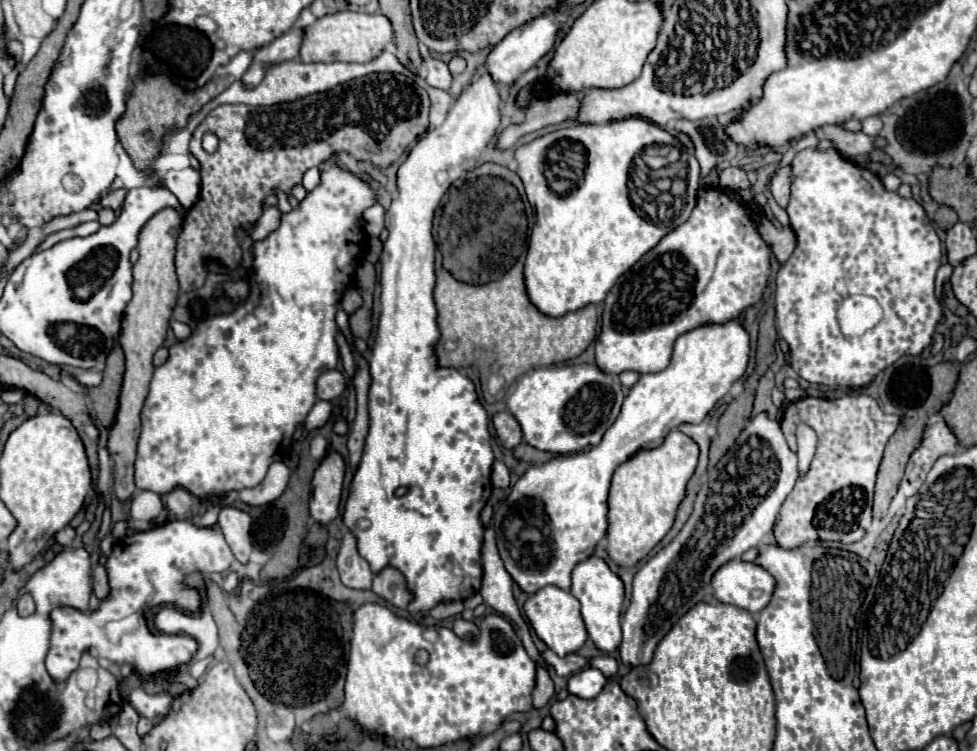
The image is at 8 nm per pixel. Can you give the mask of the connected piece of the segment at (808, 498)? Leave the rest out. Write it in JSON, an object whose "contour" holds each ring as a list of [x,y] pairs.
{"contour":[[[846,395],[838,399],[816,399],[816,397],[804,397],[794,403],[790,403],[782,417],[782,431],[792,451],[796,451],[796,427],[798,423],[810,425],[818,435],[818,445],[814,459],[810,463],[810,469],[804,477],[798,477],[794,489],[786,497],[782,509],[780,509],[780,525],[776,521],[774,535],[776,541],[780,541],[782,549],[796,549],[798,545],[806,541],[838,541],[838,543],[856,543],[866,535],[866,529],[872,523],[872,497],[874,497],[874,483],[878,465],[882,459],[882,451],[900,425],[898,415],[886,415],[878,401],[870,395]]]}

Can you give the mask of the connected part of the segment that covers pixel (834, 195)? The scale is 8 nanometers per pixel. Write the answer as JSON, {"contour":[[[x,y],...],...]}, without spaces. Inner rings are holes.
{"contour":[[[814,147],[810,149],[804,149],[800,151],[794,161],[792,161],[792,195],[790,195],[790,203],[786,207],[788,215],[790,215],[790,225],[796,233],[796,239],[798,239],[798,245],[792,253],[792,257],[784,263],[784,267],[778,271],[778,277],[776,277],[776,325],[778,325],[778,333],[782,335],[782,339],[788,343],[790,347],[790,365],[792,369],[806,381],[810,383],[820,383],[820,385],[826,385],[826,387],[864,387],[864,385],[870,385],[874,381],[874,377],[884,371],[886,367],[890,367],[896,359],[900,359],[902,355],[918,355],[922,353],[930,341],[932,341],[932,335],[934,335],[934,329],[940,321],[940,315],[942,315],[942,303],[936,299],[936,287],[934,287],[934,279],[936,279],[936,271],[942,263],[942,245],[940,245],[940,239],[932,227],[932,223],[928,221],[926,217],[926,211],[922,209],[920,203],[916,203],[914,199],[904,199],[900,197],[896,191],[886,191],[880,183],[880,179],[864,169],[864,167],[858,167],[850,161],[846,161],[836,149],[832,151],[816,151]],[[850,295],[872,295],[880,307],[884,309],[884,319],[872,327],[872,333],[866,333],[862,337],[844,337],[838,329],[838,321],[836,321],[836,309],[840,305],[842,299],[850,297]]]}

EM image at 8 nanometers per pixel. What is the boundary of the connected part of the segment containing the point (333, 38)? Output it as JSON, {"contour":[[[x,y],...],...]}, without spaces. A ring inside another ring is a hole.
{"contour":[[[342,11],[336,15],[320,17],[314,25],[308,27],[308,35],[304,35],[300,57],[304,63],[316,63],[316,61],[368,63],[376,59],[392,39],[394,39],[394,31],[388,17],[380,13],[368,15],[368,13]]]}

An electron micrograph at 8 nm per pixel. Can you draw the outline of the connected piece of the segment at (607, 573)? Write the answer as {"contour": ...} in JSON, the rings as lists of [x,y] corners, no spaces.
{"contour":[[[592,555],[590,559],[578,563],[572,571],[572,595],[582,605],[582,619],[586,623],[586,631],[594,645],[600,651],[614,653],[620,647],[622,631],[620,631],[620,613],[622,613],[622,601],[624,601],[624,583],[622,579],[610,571],[604,559]]]}

